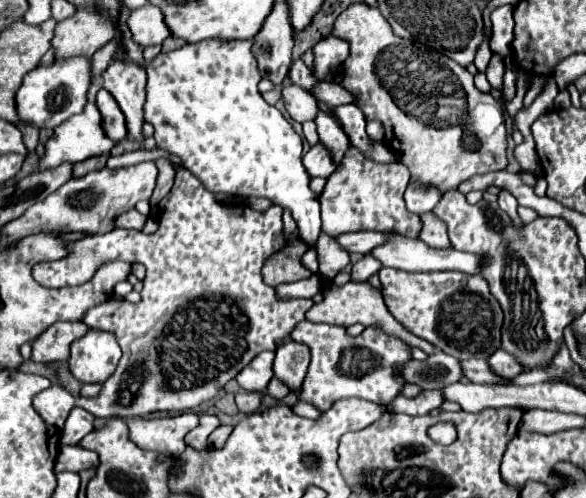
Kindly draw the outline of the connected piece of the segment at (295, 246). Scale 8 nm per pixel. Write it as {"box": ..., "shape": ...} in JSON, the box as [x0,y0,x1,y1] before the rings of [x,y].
{"box":[262,238,312,286],"shape":[[[300,238],[290,240],[280,252],[276,252],[264,264],[264,268],[262,268],[264,282],[268,286],[278,286],[284,282],[296,282],[296,280],[310,278],[312,274],[300,264],[300,258],[306,250],[308,250],[308,246]]]}

